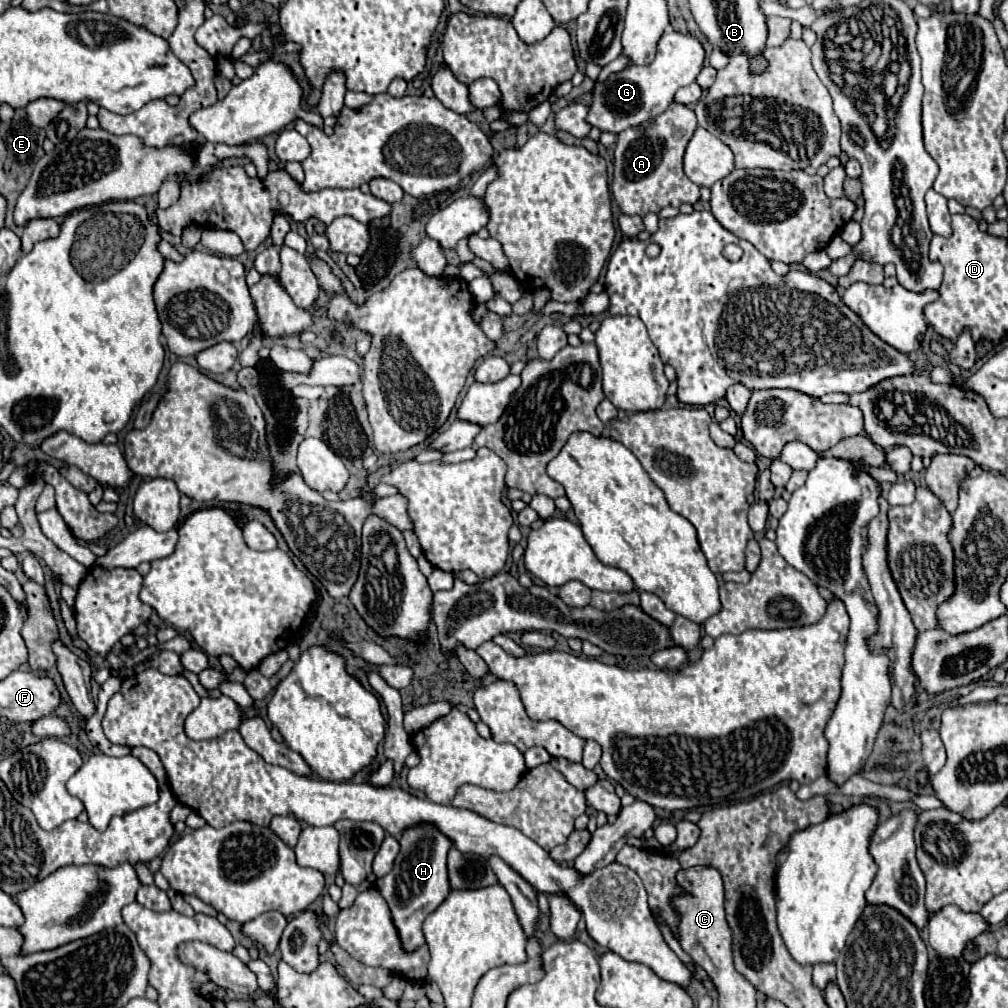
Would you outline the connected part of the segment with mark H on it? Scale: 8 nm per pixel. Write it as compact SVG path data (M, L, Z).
M419 824L419 828L409 828L401 834L401 852L395 860L393 870L377 880L377 888L381 896L387 900L393 924L401 938L401 946L405 952L415 952L425 944L423 936L423 920L447 898L447 852L453 846L447 836L435 832L431 824Z

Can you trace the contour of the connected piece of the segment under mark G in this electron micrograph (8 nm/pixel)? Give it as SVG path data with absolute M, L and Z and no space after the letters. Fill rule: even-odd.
M665 32L659 40L653 62L645 66L631 64L621 72L609 74L605 82L595 82L591 92L593 102L585 118L587 124L591 124L593 128L599 128L601 132L619 134L627 128L635 128L643 122L649 122L651 118L667 110L667 106L673 102L673 96L679 88L695 82L697 74L701 72L703 58L705 58L705 52L697 38L681 32Z

